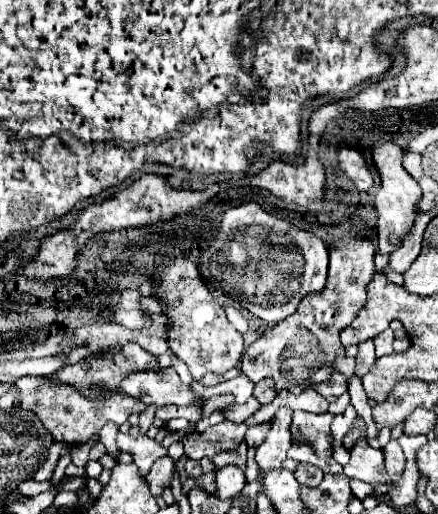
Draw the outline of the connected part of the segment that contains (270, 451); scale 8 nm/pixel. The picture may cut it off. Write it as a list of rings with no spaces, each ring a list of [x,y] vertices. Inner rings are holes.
[[[280,407],[278,413],[272,419],[272,425],[268,429],[266,441],[256,449],[256,463],[260,469],[280,469],[282,461],[286,459],[286,451],[292,445],[292,409]]]

